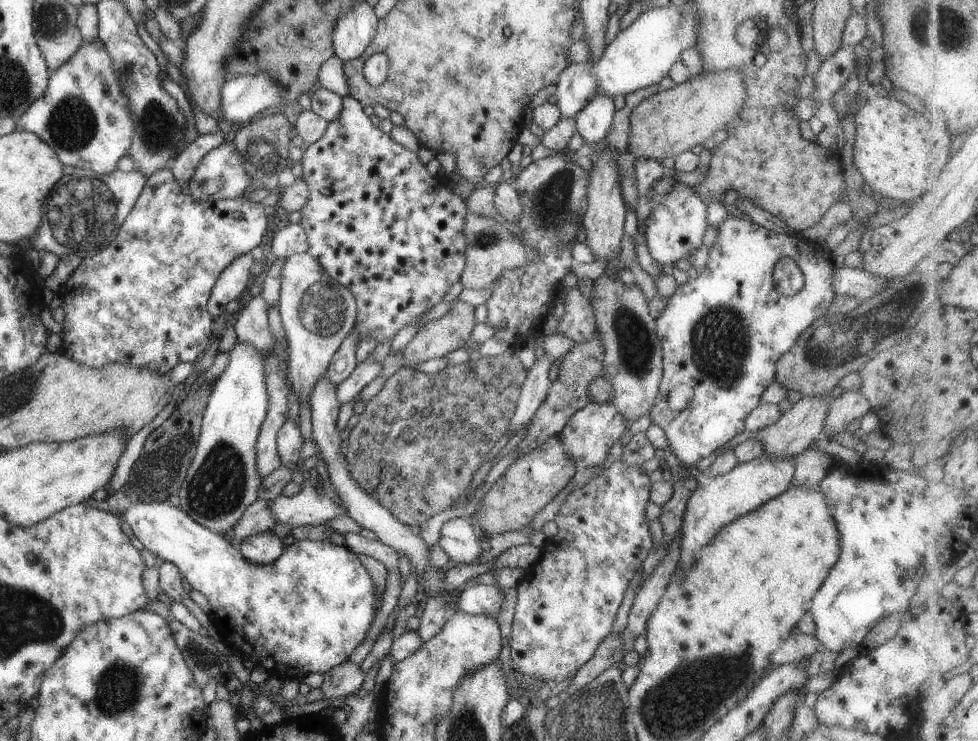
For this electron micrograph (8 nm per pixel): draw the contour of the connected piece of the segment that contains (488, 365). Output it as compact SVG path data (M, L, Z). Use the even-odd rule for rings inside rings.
M514 350L447 365L432 374L399 367L386 378L381 390L366 402L365 410L350 429L344 457L352 479L396 519L419 529L433 514L455 507L463 498L471 476L483 464L483 458L493 444L506 432L525 379L525 368Z

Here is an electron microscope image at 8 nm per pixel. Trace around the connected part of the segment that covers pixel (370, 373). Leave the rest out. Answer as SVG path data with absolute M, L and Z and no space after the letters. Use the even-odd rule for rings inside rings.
M367 355L362 362L358 362L351 374L344 378L336 388L336 399L343 404L353 398L370 381L382 371L382 363Z

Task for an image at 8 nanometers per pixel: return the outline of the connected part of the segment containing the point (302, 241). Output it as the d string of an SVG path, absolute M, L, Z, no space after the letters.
M287 224L276 231L271 240L271 252L277 259L286 259L295 253L305 253L308 242L304 228L299 224Z

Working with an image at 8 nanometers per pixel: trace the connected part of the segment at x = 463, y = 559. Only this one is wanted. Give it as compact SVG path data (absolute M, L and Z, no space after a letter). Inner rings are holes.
M465 518L448 519L440 527L437 544L454 563L475 563L481 554L480 539Z

